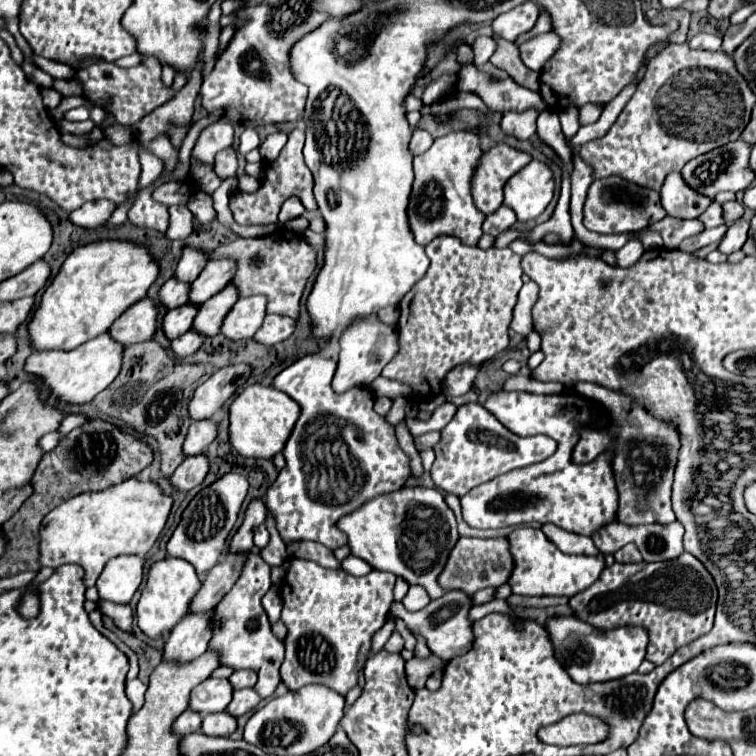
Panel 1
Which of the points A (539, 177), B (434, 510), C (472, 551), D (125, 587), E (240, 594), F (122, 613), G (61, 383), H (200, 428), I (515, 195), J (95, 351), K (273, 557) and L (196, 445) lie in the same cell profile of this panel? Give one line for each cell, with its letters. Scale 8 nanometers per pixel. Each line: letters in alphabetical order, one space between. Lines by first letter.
A I
B
C
D
E
F
G J
H L
K

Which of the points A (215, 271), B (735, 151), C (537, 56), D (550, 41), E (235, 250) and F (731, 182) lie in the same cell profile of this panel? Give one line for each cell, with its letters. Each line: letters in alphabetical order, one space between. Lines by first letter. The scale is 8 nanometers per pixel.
A
B F
C D
E

